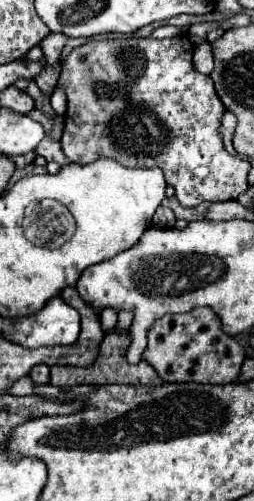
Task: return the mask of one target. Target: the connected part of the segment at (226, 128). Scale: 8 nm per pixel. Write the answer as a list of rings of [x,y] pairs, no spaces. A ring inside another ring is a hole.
[[[225,112],[223,122],[221,122],[221,136],[223,136],[225,150],[229,154],[233,154],[233,156],[237,156],[237,150],[233,148],[233,132],[235,132],[235,126],[237,126],[237,118],[231,112]]]

